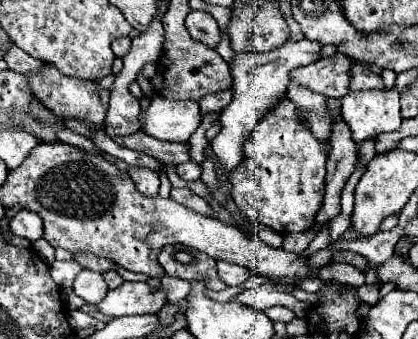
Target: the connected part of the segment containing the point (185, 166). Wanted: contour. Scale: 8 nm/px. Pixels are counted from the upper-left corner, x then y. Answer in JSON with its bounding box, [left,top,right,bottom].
[176,161,202,181]

